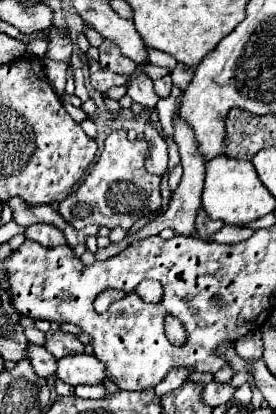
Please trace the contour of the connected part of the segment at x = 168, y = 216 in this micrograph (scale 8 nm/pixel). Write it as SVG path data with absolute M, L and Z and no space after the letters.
M179 95L179 99L177 99L177 111L175 111L175 115L173 115L173 135L175 135L175 143L179 145L179 153L181 153L183 177L181 177L177 189L173 191L173 197L171 197L171 203L169 203L167 211L165 211L163 215L155 217L153 221L149 221L149 223L147 223L143 229L139 229L137 233L127 235L127 237L121 239L119 243L109 243L105 249L97 249L97 251L95 251L95 259L99 259L99 261L109 259L109 257L113 257L115 253L123 251L127 245L131 245L131 243L135 243L135 241L139 241L139 239L147 239L147 237L151 237L151 235L157 235L161 229L167 229L167 227L171 227L171 229L173 229L175 233L179 233L179 235L191 235L191 233L195 231L195 215L197 215L197 211L199 211L199 207L201 207L201 189L203 189L203 179L205 179L205 161L203 161L203 155L199 153L199 145L197 145L197 141L195 141L195 133L193 133L191 127L189 127L187 123L183 123L183 119L179 117L181 97L183 97L183 95Z

